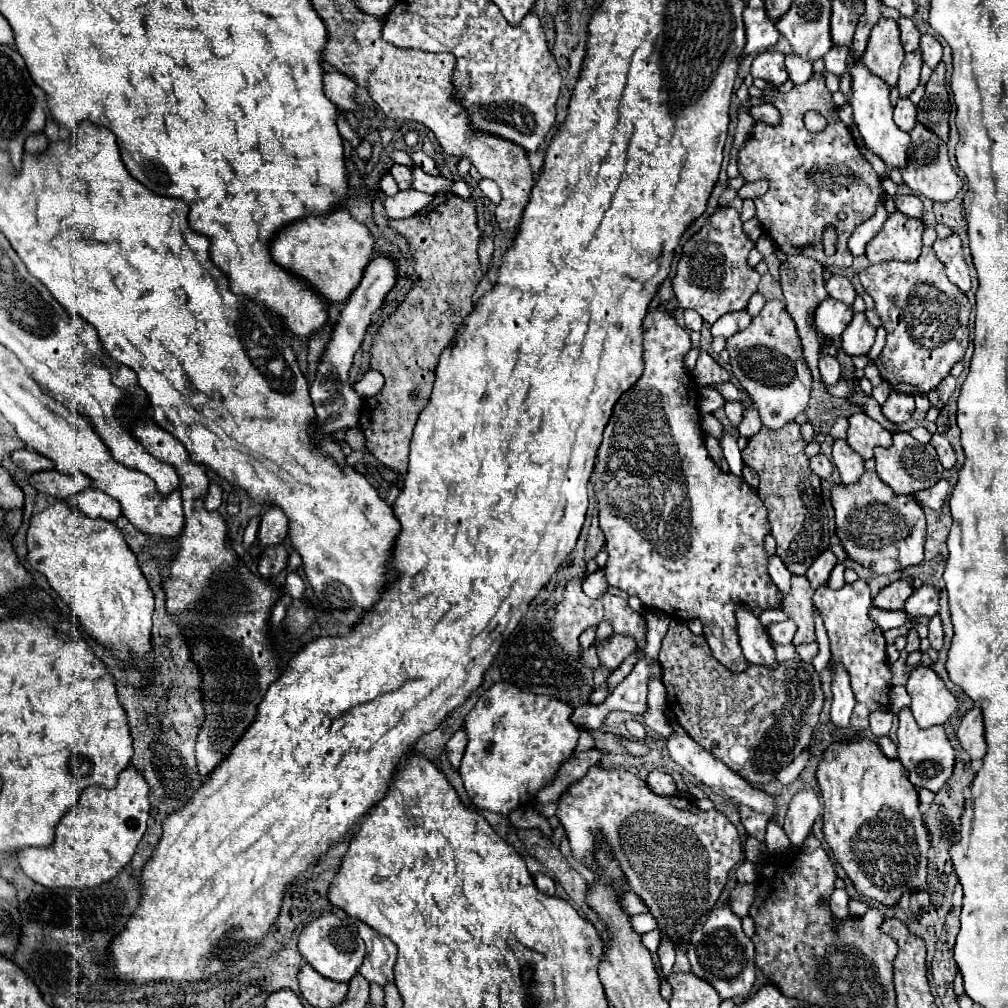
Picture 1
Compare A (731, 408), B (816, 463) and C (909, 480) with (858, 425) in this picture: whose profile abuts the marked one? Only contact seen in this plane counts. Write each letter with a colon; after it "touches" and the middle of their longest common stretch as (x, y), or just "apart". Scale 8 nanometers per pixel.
A: apart
B: apart
C: touches (883, 446)

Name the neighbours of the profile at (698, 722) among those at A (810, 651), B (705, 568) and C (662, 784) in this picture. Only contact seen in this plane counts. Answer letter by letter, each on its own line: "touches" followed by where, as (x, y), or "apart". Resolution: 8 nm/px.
A: touches (803, 661)
B: touches (719, 661)
C: apart

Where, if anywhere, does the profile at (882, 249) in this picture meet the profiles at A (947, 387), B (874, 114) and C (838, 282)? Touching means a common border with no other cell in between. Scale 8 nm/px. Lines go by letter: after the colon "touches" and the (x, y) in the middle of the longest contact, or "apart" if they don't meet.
A: apart
B: apart
C: apart

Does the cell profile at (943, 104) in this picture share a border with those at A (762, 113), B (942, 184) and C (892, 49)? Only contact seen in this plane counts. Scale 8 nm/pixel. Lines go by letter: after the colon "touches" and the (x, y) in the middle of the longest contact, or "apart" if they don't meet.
A: apart
B: touches (931, 131)
C: apart

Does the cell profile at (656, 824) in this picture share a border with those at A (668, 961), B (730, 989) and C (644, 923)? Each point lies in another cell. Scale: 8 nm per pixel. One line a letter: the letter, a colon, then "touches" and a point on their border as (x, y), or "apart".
A: touches (670, 938)
B: touches (700, 922)
C: touches (653, 918)

